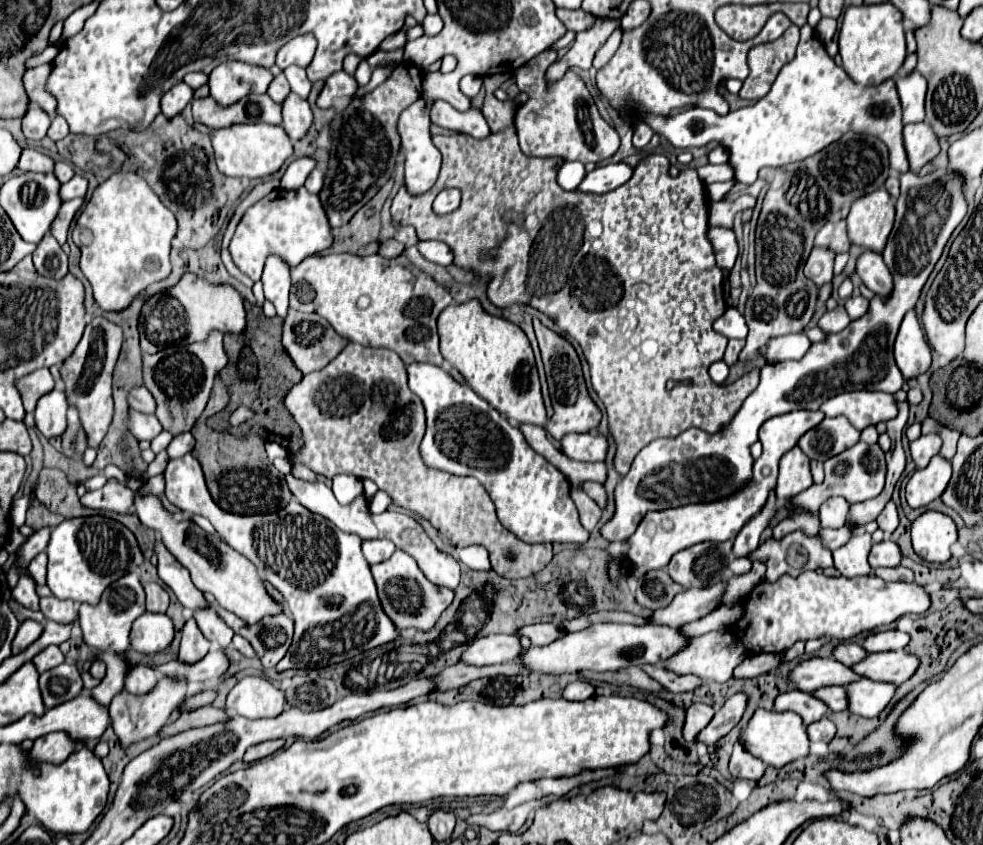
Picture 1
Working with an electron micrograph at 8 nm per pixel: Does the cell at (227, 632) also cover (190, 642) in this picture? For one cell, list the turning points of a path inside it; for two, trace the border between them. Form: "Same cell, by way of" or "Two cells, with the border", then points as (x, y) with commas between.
Two cells, with the border (190, 616), (194, 624), (196, 624), (196, 626), (200, 629), (200, 634), (203, 634), (204, 638), (207, 639), (208, 642), (210, 642), (211, 647)

